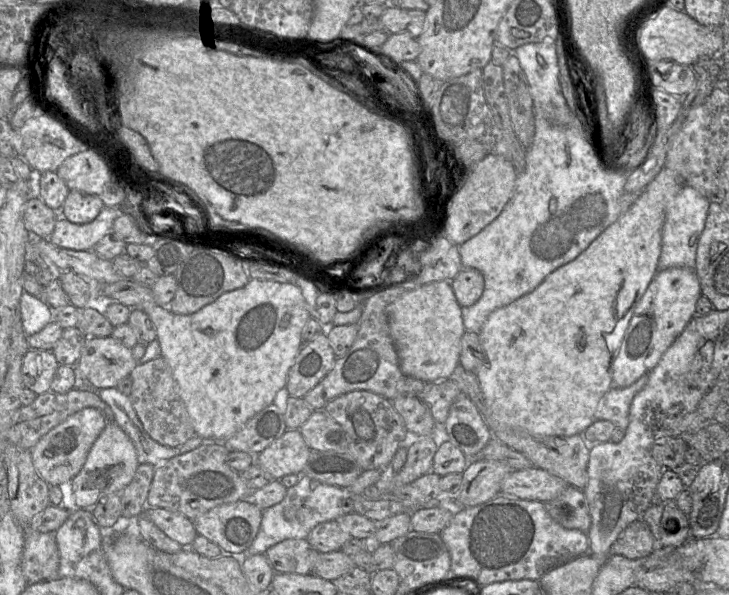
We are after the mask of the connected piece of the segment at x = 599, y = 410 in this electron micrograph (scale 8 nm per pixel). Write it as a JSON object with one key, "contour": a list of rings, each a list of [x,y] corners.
{"contour":[[[648,374],[625,388],[611,387],[599,400],[594,416],[596,420],[609,420],[617,428],[626,430],[629,424],[630,404],[634,396],[643,389]]]}

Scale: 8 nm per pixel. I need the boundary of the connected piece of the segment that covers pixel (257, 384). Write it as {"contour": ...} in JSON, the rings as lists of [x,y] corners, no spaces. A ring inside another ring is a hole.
{"contour":[[[250,279],[244,287],[223,293],[214,302],[189,315],[175,314],[168,307],[158,305],[156,301],[147,301],[141,303],[141,305],[129,308],[143,310],[154,324],[157,333],[156,339],[161,348],[161,356],[171,369],[178,388],[178,394],[186,407],[195,434],[204,441],[224,441],[235,434],[256,413],[273,403],[276,393],[286,385],[288,372],[301,349],[302,330],[311,317],[301,290],[297,286],[290,283],[278,283],[259,279]],[[287,314],[289,315],[289,320],[285,321],[284,317]]]}

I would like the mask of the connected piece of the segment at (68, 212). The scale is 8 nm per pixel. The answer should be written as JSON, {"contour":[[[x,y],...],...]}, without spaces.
{"contour":[[[70,190],[60,210],[60,215],[74,224],[92,222],[103,209],[104,204],[98,195],[89,195]]]}

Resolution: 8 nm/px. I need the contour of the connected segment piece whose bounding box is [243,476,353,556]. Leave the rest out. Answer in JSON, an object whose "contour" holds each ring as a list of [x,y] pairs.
{"contour":[[[301,476],[297,484],[286,491],[283,500],[262,510],[259,531],[251,546],[243,552],[250,556],[264,554],[271,546],[286,539],[306,539],[310,531],[318,524],[338,519],[341,515],[340,501],[353,497],[345,489],[320,483],[307,476]]]}

